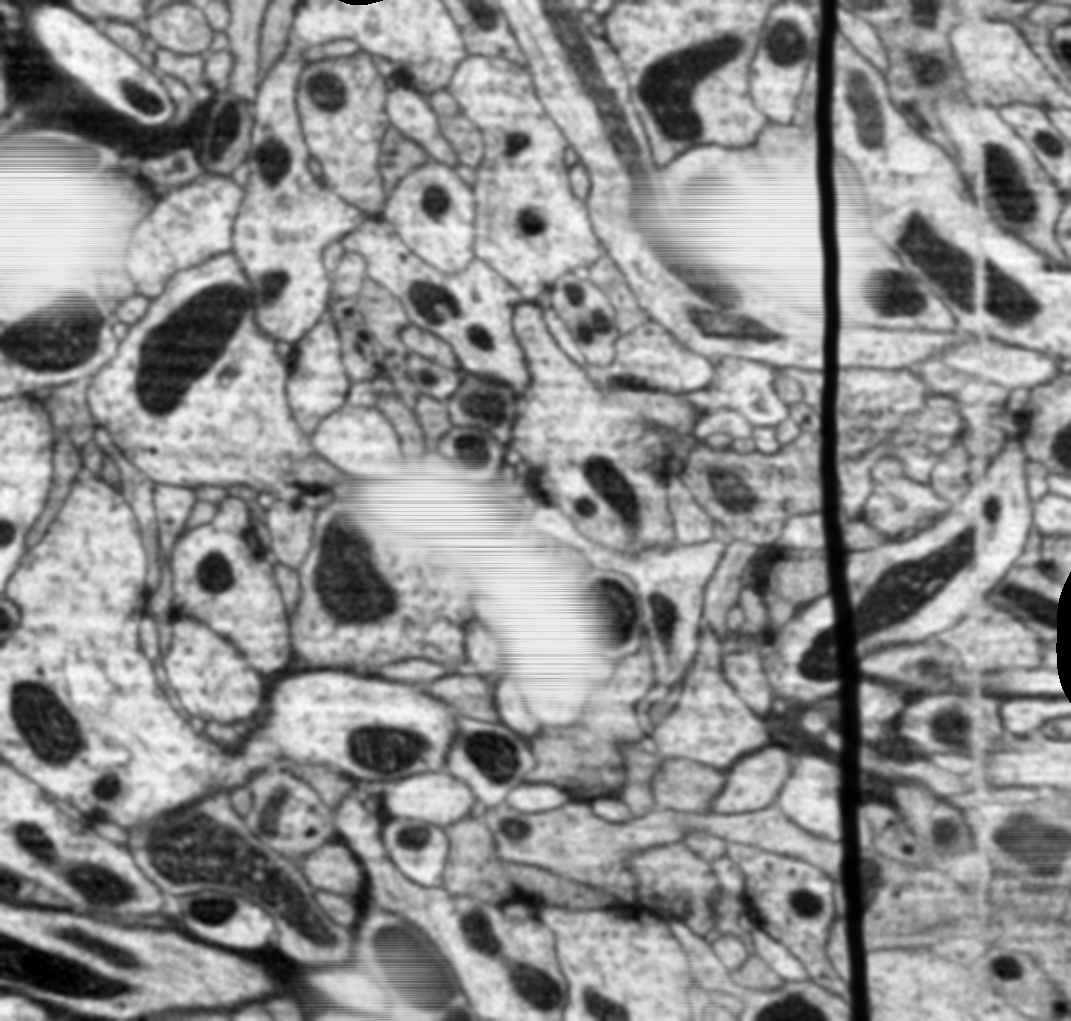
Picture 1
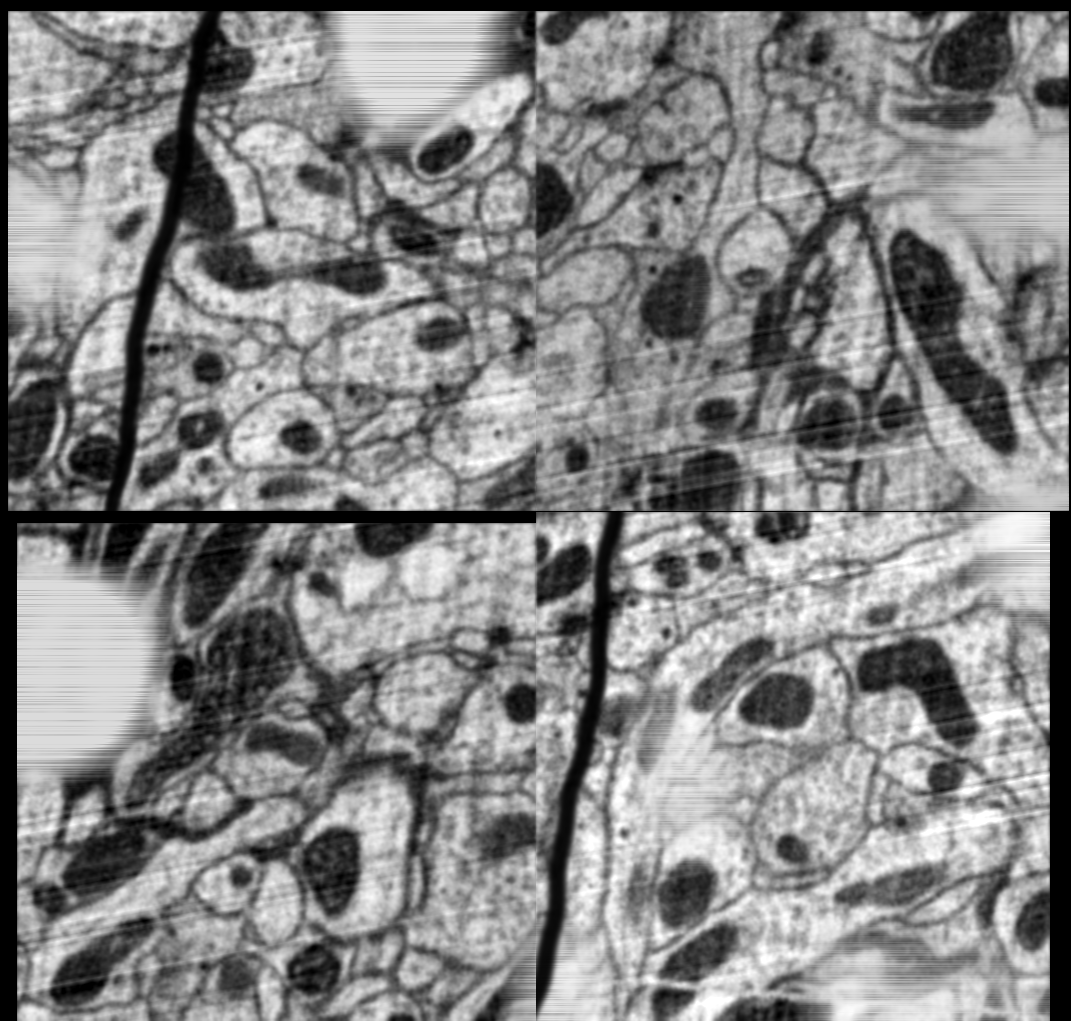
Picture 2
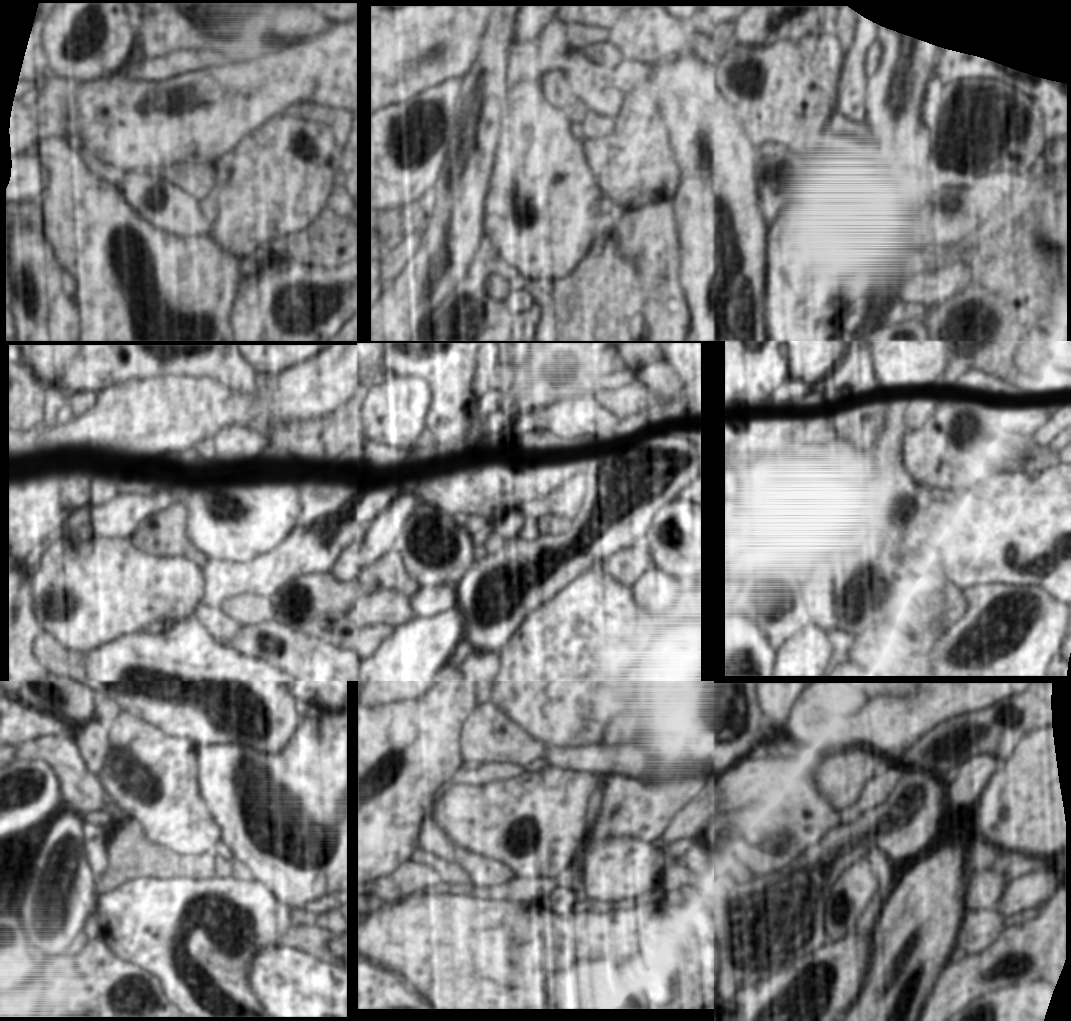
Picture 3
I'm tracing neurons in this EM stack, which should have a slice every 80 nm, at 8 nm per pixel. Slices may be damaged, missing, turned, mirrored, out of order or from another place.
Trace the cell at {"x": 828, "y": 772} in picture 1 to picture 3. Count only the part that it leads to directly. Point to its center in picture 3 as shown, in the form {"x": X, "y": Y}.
{"x": 909, "y": 354}

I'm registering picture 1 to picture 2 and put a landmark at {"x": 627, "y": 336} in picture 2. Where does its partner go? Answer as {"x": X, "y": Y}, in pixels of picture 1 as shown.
{"x": 873, "y": 930}

